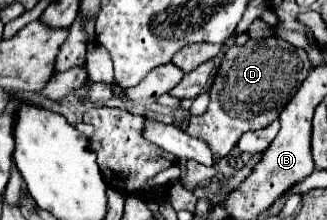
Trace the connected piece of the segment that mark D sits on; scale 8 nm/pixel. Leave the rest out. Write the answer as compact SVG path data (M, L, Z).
M275 36L249 40L245 46L231 46L221 58L217 76L211 84L211 100L207 112L193 116L185 132L205 140L217 162L229 154L241 134L267 128L271 122L275 122L279 118L279 112L307 78L309 70L311 62L307 52Z

